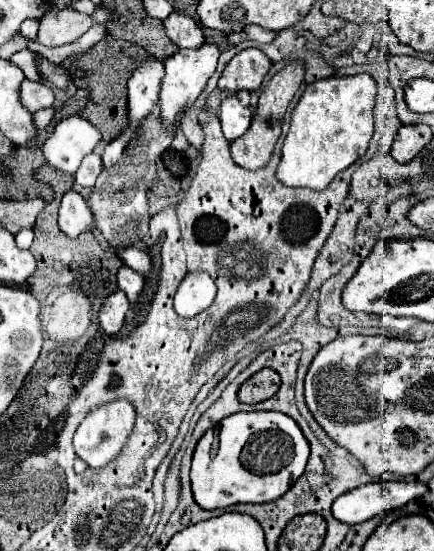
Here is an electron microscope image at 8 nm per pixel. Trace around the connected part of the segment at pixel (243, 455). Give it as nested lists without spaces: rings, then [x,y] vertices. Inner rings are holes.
[[[238,412],[200,438],[190,472],[194,500],[206,510],[238,502],[272,502],[302,476],[308,458],[310,444],[290,416],[282,412]],[[214,440],[218,440],[218,452],[212,456]]]

